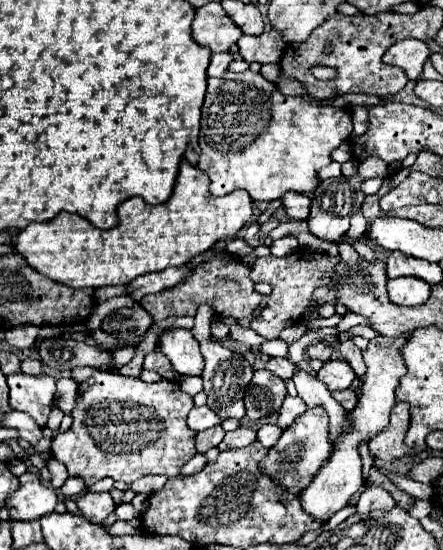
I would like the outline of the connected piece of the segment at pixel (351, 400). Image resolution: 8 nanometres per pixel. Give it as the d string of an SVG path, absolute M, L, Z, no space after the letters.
M352 388L342 390L342 392L334 392L332 396L334 396L334 398L336 398L336 400L338 400L338 402L340 402L340 404L342 404L342 406L348 410L348 412L350 412L350 410L356 406L356 400L358 400Z

